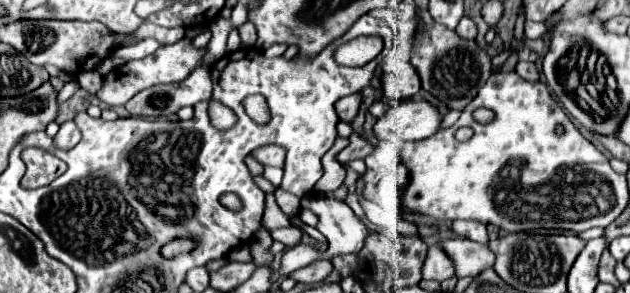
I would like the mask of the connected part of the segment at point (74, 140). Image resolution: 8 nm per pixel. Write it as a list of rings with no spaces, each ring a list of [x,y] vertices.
[[[64,122],[58,130],[58,134],[54,136],[54,144],[62,150],[70,150],[72,146],[76,146],[80,142],[80,130],[74,122]]]

